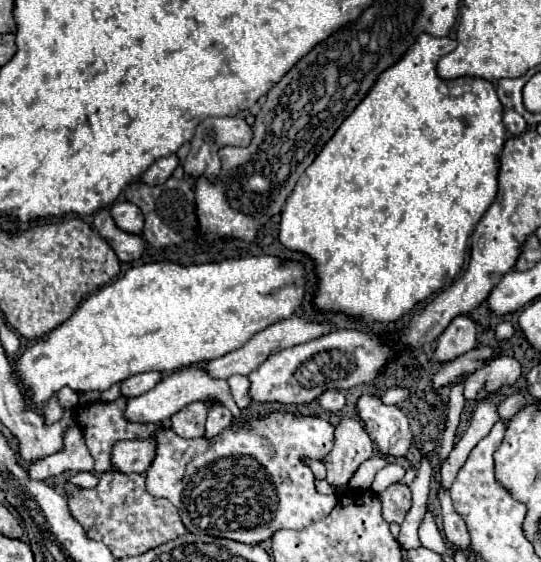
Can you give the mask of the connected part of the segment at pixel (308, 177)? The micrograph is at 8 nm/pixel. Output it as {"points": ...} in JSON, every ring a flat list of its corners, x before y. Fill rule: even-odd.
{"points":[[421,34,415,46,411,46,411,50,395,66,391,66,391,70,385,70,379,76,379,82,375,82,375,90,371,90,371,94,367,94,367,98,363,98,363,102,347,116,347,122,339,126,339,130,335,132,335,138,327,142,327,146,319,152,315,162,301,174,295,190,287,198,285,208,281,212,281,222,279,222,279,242,289,252,303,252,313,260,317,288,311,298,311,304,317,312,339,312,339,314,351,316,359,324,397,322,401,320,401,316,409,314,419,302,427,300,431,294,441,290,445,284,451,284,453,278,459,274,465,262,469,234,479,222,479,218,485,214,485,210,491,206,497,194,497,168,499,168,497,158,507,138,507,130,501,120,503,106,491,82,481,80,481,78,441,80,437,76,439,58,449,54,455,46,457,42,451,38,437,38,431,34]]}

